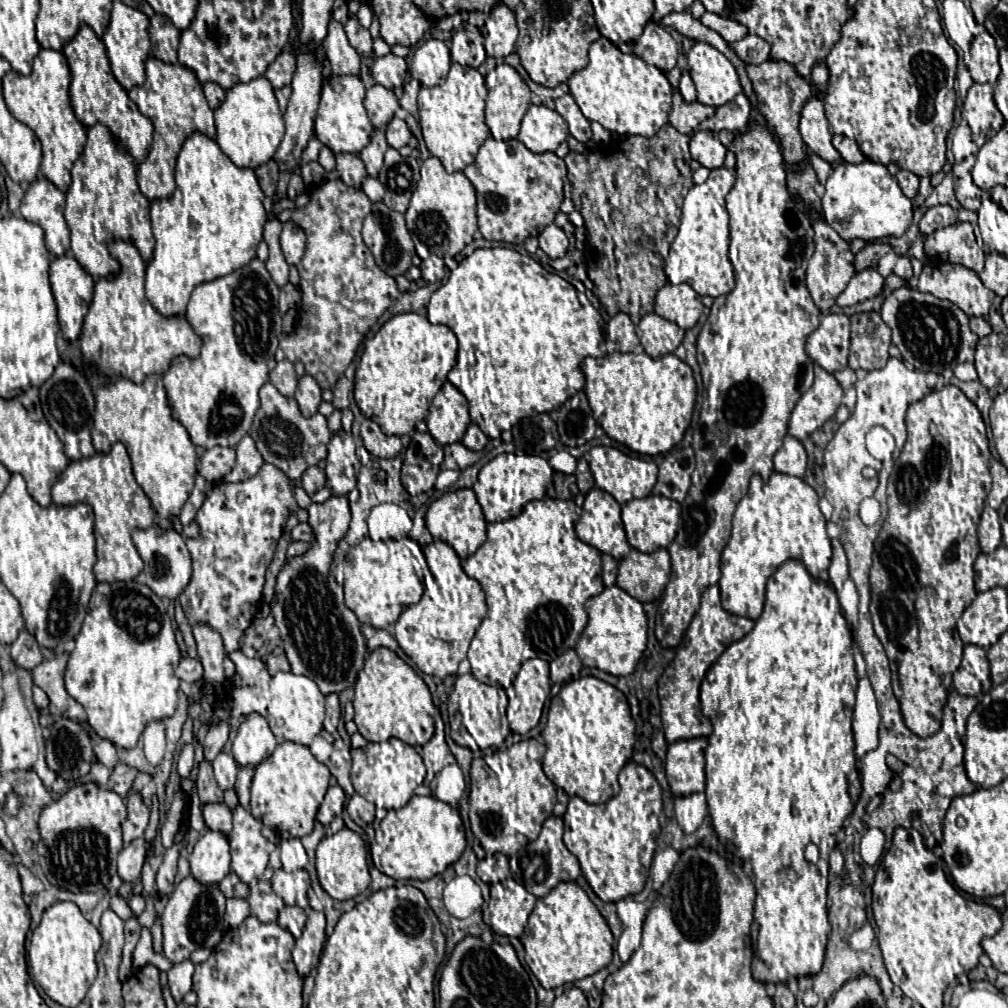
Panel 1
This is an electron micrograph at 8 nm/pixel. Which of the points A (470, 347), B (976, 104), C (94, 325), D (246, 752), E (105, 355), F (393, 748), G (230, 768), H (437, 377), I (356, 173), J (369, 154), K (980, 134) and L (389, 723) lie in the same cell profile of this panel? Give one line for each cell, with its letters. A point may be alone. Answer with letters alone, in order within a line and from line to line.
A
B K
C E
D
F
G
H
I
J
L

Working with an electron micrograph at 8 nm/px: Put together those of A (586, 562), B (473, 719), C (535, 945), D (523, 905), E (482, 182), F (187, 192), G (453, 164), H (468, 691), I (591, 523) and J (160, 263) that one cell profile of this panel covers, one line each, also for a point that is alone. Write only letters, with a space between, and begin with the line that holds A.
A
B H
C
D
E
F J
G
I

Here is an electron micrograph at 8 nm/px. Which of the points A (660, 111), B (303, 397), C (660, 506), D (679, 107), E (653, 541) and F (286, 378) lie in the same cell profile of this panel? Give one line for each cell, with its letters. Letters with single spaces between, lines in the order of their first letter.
A
B
C E
D
F

